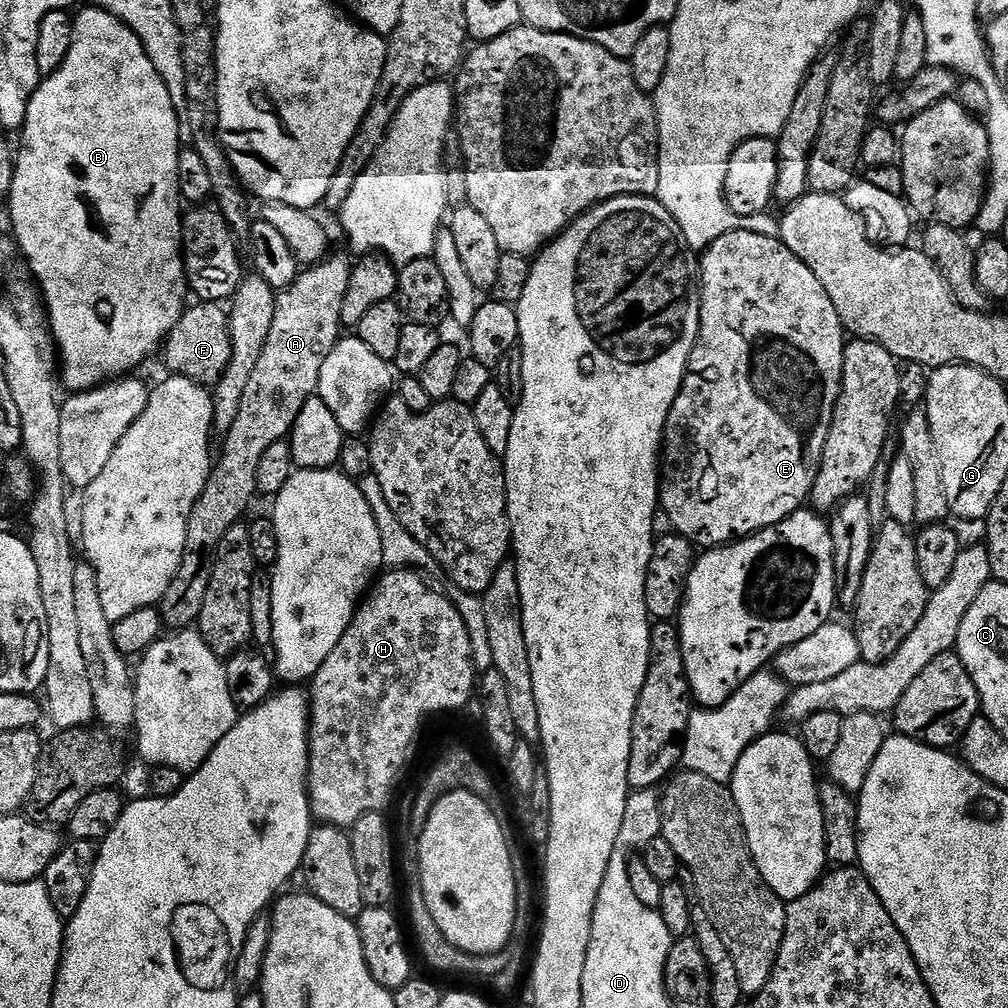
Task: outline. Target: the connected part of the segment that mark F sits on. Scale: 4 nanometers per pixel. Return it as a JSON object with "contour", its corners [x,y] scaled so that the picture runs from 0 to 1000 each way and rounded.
{"contour":[[[194,300],[180,313],[171,330],[161,342],[163,361],[171,371],[188,375],[193,381],[213,383],[218,372],[228,363],[230,335],[226,310],[214,300]]]}

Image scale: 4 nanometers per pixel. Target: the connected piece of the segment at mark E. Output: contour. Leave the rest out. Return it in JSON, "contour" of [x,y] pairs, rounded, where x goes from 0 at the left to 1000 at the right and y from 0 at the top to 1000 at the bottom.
{"contour":[[[725,230],[698,247],[694,258],[694,331],[683,356],[683,367],[679,370],[673,395],[669,395],[657,438],[654,503],[665,510],[667,523],[674,531],[695,545],[712,544],[747,532],[749,528],[768,522],[799,503],[812,474],[825,412],[833,394],[838,340],[839,326],[831,308],[827,308],[827,300],[823,300],[823,292],[819,292],[815,280],[808,276],[806,269],[774,237],[747,230]]]}

